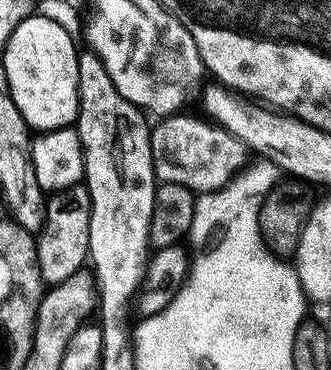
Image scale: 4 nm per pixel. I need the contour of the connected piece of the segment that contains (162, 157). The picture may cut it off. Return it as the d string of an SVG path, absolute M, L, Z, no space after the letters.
M186 113L171 114L153 123L150 143L154 177L159 183L180 184L205 196L209 190L228 185L230 179L247 165L248 151L239 138L213 121L205 117L193 118Z

